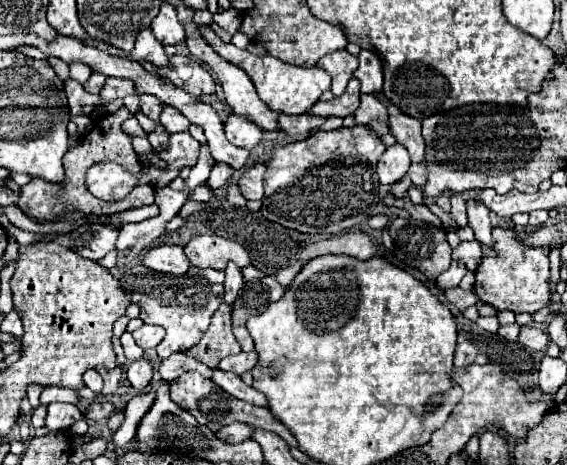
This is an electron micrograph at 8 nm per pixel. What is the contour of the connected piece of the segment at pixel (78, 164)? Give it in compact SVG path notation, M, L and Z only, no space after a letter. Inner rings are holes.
M122 107L118 109L116 113L110 113L106 117L102 117L94 129L94 133L86 135L80 139L80 145L78 147L72 147L68 149L68 153L64 155L64 181L54 185L50 181L40 181L40 179L32 179L28 185L24 185L20 189L20 197L18 197L18 209L32 217L32 219L38 219L38 221L52 221L52 217L62 217L66 213L84 213L84 215L112 215L112 213L122 213L122 211L130 211L130 209L138 209L142 205L152 205L154 203L154 189L150 185L140 185L138 189L134 189L130 193L130 197L122 199L122 201L114 201L114 203L108 203L108 201L98 201L96 197L92 197L88 191L86 191L86 185L84 185L84 175L86 175L86 169L94 163L100 163L100 161L114 161L118 165L122 165L124 169L128 169L130 173L138 173L140 171L140 161L132 149L132 137L126 135L122 131L122 123L132 117L132 113Z

